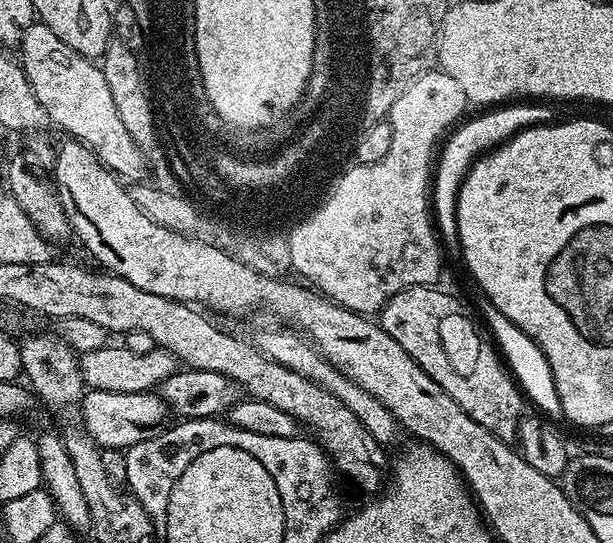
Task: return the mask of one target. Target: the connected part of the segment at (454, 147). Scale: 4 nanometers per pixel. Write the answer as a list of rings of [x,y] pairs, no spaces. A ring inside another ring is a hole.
[[[517,102],[505,104],[481,112],[481,115],[458,125],[442,143],[434,168],[431,182],[431,210],[434,223],[444,246],[446,255],[460,261],[461,242],[458,240],[457,200],[461,182],[477,157],[486,151],[500,146],[507,139],[517,134],[521,129],[531,126],[548,125],[555,121],[564,121],[567,117],[566,105],[553,102]]]

